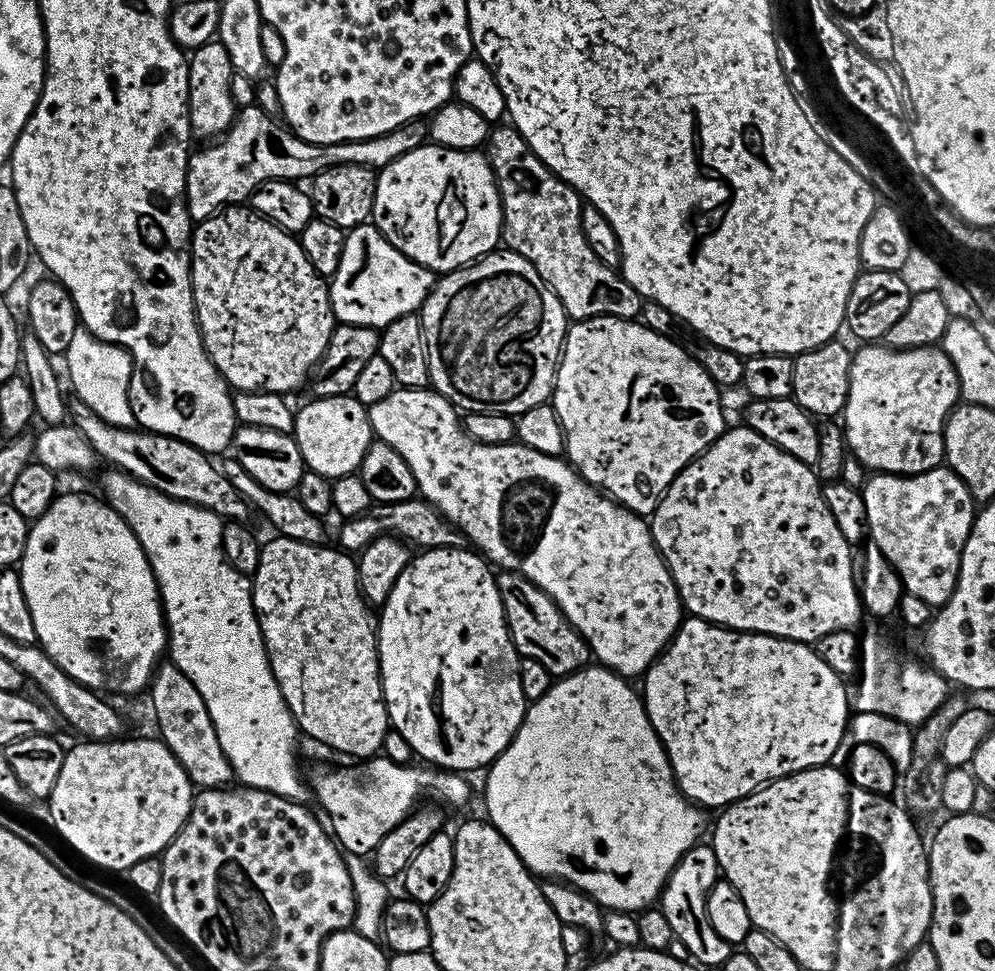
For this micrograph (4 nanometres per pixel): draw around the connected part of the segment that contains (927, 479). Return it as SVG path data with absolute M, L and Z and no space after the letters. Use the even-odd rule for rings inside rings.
M947 466L925 468L915 474L877 472L865 479L862 491L866 502L868 536L871 543L882 550L882 554L892 564L892 569L900 575L905 592L918 594L918 598L933 606L946 603L956 588L960 555L978 511L962 478L958 478L958 474L954 474Z

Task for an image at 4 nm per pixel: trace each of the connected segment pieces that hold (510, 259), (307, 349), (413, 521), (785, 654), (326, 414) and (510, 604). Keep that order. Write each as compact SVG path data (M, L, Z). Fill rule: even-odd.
M497 250L480 257L479 260L462 268L456 268L453 272L445 272L433 283L432 292L424 299L419 313L420 325L423 328L424 346L427 349L428 383L435 393L444 396L449 403L465 413L493 412L499 416L518 417L526 410L530 410L539 404L549 403L553 388L556 387L556 366L560 362L560 353L564 350L564 336L570 327L570 317L564 311L564 303L548 289L546 282L534 270L534 266L526 258L522 258L517 252L511 250ZM435 360L462 360L464 362L435 362Z
M229 206L216 213L215 216L208 216L206 219L199 221L192 229L192 239L190 241L190 251L192 254L192 300L196 303L196 323L200 326L200 337L204 340L205 348L210 347L210 342L218 342L218 328L232 328L232 326L226 326L226 324L232 324L228 322L226 318L234 318L232 314L234 312L240 312L240 308L244 306L250 308L252 312L252 318L256 324L254 330L250 334L254 334L254 338L246 338L246 340L254 340L254 356L248 358L248 366L246 366L246 392L261 392L261 393L279 393L282 388L286 391L292 392L304 379L308 376L308 371L312 367L319 365L324 359L324 351L333 343L334 335L332 336L332 324L334 325L334 317L332 314L332 299L328 293L329 281L325 277L319 276L314 270L314 266L310 266L310 262L306 258L306 254L302 250L299 239L291 232L284 232L277 226L272 224L263 216L259 216L258 213L252 211L248 206ZM216 318L222 318L222 326L218 326Z
M423 498L403 500L397 504L373 503L367 512L343 521L340 528L339 547L349 554L356 554L363 550L371 540L379 536L394 536L409 545L421 544L421 549L430 548L462 548L465 547L465 535L452 524L443 514Z
M697 616L681 619L680 626L669 640L667 648L656 657L654 663L647 669L643 680L644 709L648 712L658 738L664 743L668 760L672 764L672 772L676 776L676 787L687 800L704 810L723 809L736 800L742 799L745 794L761 787L762 780L752 776L752 759L756 756L756 748L772 748L773 754L780 756L781 762L784 763L785 773L827 765L828 752L824 749L828 744L827 732L834 731L839 724L840 727L847 725L850 719L845 681L834 670L830 670L830 666L826 666L826 662L812 644L804 644L800 640L787 640L781 636L768 636L765 632L738 632L735 628L721 628L720 625L709 624L708 621Z
M324 394L321 400L312 400L309 404L302 405L300 412L298 408L295 413L294 435L298 450L304 459L305 469L329 478L353 475L359 469L366 450L374 442L368 408L358 402L352 394Z
M505 570L496 576L496 585L502 598L508 633L512 636L517 653L525 661L533 660L541 664L552 678L567 676L591 661L592 655L587 644L562 614L560 607L552 601L550 594L543 592L522 574Z

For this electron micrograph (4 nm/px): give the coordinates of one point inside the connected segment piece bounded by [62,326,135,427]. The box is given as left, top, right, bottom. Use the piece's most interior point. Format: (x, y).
(105, 391)

